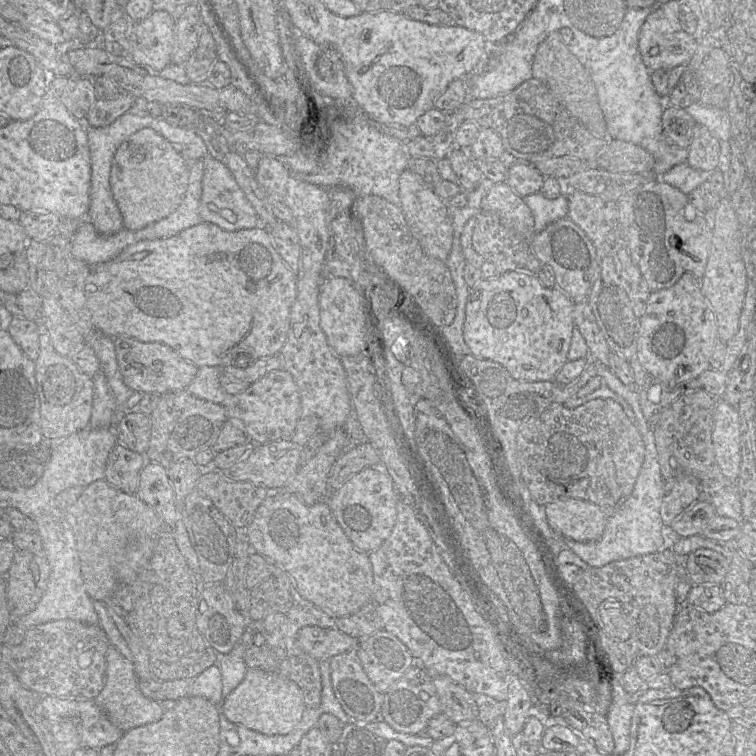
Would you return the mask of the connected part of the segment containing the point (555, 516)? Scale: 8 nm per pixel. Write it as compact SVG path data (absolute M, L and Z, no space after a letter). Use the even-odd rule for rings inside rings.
M559 498L545 505L545 514L551 529L576 542L599 539L607 522L600 506L575 498Z

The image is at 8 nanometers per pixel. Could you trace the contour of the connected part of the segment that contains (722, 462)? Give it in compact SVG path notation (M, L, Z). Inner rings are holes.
M718 397L714 412L712 444L721 472L735 483L741 462L740 419L737 410L721 397Z

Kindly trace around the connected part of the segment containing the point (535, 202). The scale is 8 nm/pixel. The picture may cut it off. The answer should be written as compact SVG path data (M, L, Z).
M538 192L522 198L533 214L536 233L557 220L567 218L569 211L567 195L561 195L556 199L547 199Z

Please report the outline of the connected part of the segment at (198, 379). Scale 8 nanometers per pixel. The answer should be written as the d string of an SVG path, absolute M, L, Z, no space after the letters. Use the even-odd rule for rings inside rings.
M223 367L199 368L186 391L194 397L223 405L231 395L228 395L220 385L221 368Z

